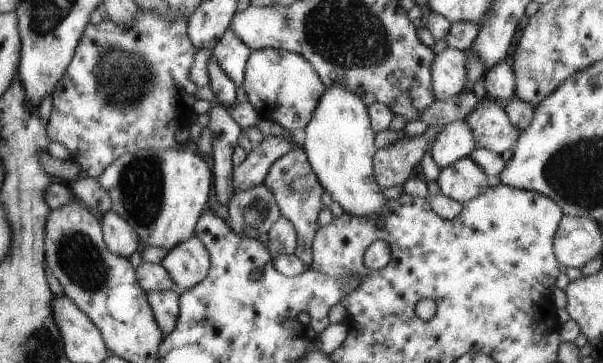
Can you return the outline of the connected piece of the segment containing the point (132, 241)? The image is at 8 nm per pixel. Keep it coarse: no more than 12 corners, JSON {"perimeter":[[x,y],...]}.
{"perimeter":[[115,212],[102,213],[103,242],[111,254],[128,258],[138,236]]}

